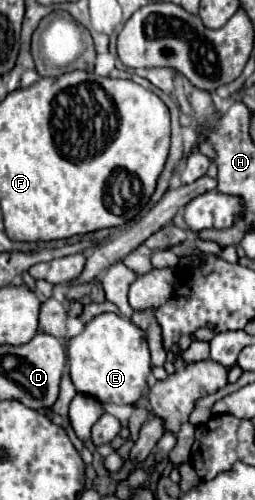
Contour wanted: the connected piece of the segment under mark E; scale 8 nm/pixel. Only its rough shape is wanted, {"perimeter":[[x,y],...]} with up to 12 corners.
{"perimeter":[[100,314],[68,340],[74,388],[136,404],[150,374],[144,332]]}

